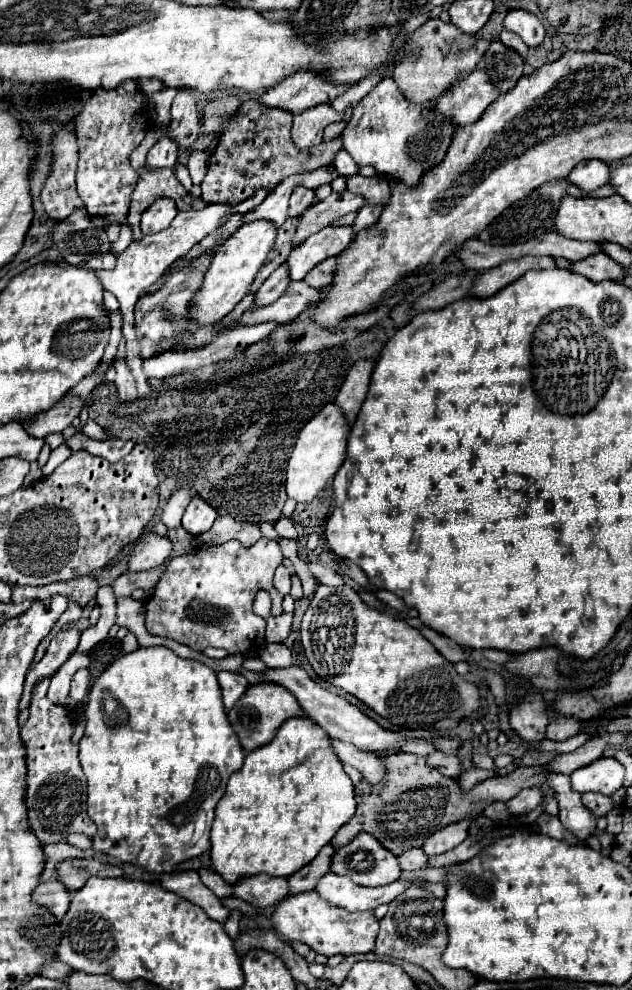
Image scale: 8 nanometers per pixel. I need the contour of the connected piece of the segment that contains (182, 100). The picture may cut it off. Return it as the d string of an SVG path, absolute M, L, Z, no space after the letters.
M178 88L178 94L172 102L172 122L170 136L178 142L180 148L192 148L194 140L202 134L200 130L200 110L196 106L194 90Z

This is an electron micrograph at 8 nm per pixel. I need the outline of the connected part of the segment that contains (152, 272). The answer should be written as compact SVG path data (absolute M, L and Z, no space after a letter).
M206 204L200 210L178 212L176 218L172 220L172 224L166 230L160 230L158 234L148 234L148 236L142 236L140 240L134 240L118 256L118 264L116 264L114 270L96 270L94 274L102 282L104 290L112 292L118 298L122 316L134 316L132 310L134 310L134 304L136 304L138 296L146 288L150 288L166 272L166 268L174 260L178 260L180 256L184 256L202 238L206 238L208 234L212 234L224 222L224 218L228 218L232 214L232 210L234 210L232 204Z

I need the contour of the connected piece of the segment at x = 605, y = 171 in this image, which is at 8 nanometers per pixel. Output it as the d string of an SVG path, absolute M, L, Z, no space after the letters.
M602 160L580 162L568 176L568 180L580 186L584 192L594 192L610 180L610 166Z

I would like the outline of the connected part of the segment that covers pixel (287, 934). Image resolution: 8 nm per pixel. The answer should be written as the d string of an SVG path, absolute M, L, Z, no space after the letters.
M308 890L290 898L284 898L274 906L272 912L272 924L284 940L298 940L308 944L316 954L362 954L362 952L372 952L374 950L374 938L378 934L378 920L374 918L372 912L354 912L350 914L348 910L334 908L328 902L324 902L316 890Z

